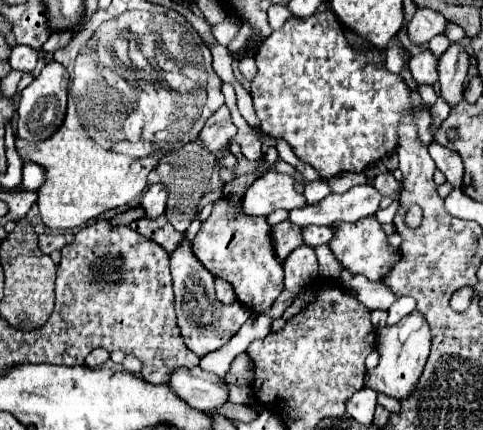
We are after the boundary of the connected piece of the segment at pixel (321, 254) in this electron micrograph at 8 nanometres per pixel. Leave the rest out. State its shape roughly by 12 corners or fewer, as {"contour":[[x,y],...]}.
{"contour":[[326,245],[316,251],[320,275],[330,277],[340,271],[338,259]]}

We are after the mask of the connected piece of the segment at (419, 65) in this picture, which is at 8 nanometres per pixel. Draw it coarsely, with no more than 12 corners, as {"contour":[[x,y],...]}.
{"contour":[[430,51],[410,59],[410,73],[416,85],[438,81],[438,59]]}

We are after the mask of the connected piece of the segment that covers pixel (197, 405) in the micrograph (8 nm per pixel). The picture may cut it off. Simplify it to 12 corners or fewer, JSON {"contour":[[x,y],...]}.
{"contour":[[200,367],[176,369],[170,387],[198,411],[228,401],[228,383]]}

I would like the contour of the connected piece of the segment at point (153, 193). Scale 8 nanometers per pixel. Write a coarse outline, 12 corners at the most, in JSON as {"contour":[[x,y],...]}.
{"contour":[[150,185],[140,199],[146,219],[156,219],[166,209],[166,189]]}

